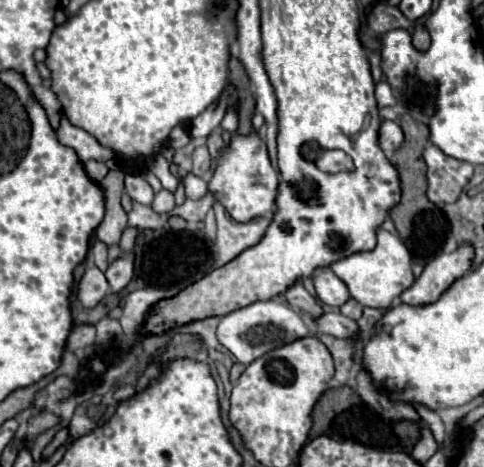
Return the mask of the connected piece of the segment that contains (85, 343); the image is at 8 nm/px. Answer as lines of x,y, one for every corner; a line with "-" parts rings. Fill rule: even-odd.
74,325
74,331
70,333
68,337
68,343
66,343
66,351
70,353
82,353
80,349
86,349
90,345
94,345
94,339
96,339
96,327
94,325

